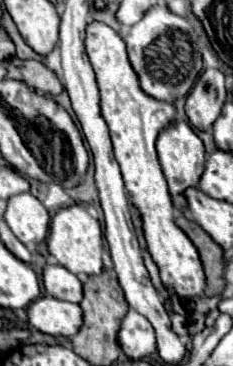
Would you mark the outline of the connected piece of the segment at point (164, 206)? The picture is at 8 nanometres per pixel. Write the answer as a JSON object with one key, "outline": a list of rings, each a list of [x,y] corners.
{"outline":[[[91,21],[87,25],[85,49],[97,75],[97,85],[101,91],[101,113],[109,125],[115,159],[121,167],[125,189],[131,193],[131,203],[139,209],[143,217],[147,249],[159,267],[161,281],[167,289],[171,289],[183,299],[203,297],[205,289],[203,265],[195,245],[173,223],[173,203],[155,149],[157,135],[177,119],[177,109],[173,103],[153,99],[151,95],[145,95],[145,91],[141,91],[137,73],[133,71],[127,57],[125,41],[119,37],[115,29]]]}

